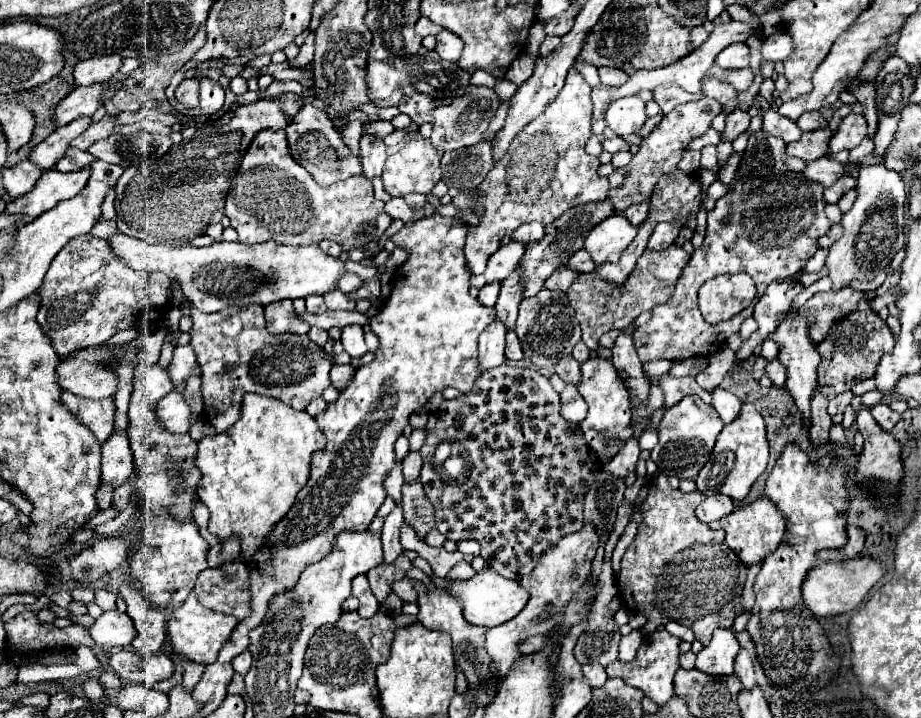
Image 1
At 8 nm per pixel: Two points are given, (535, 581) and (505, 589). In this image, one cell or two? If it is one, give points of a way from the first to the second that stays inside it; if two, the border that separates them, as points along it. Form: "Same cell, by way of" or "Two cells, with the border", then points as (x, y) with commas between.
Two cells, with the border (489, 627), (500, 626), (500, 624), (512, 620), (526, 607), (529, 600), (529, 592), (519, 581)

